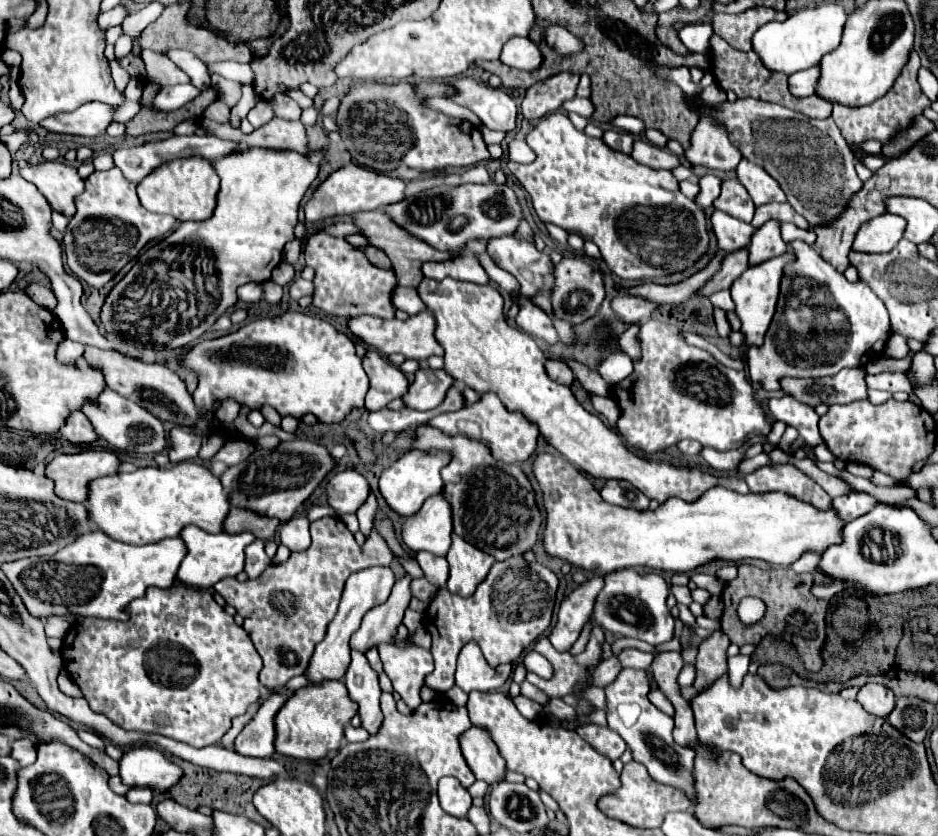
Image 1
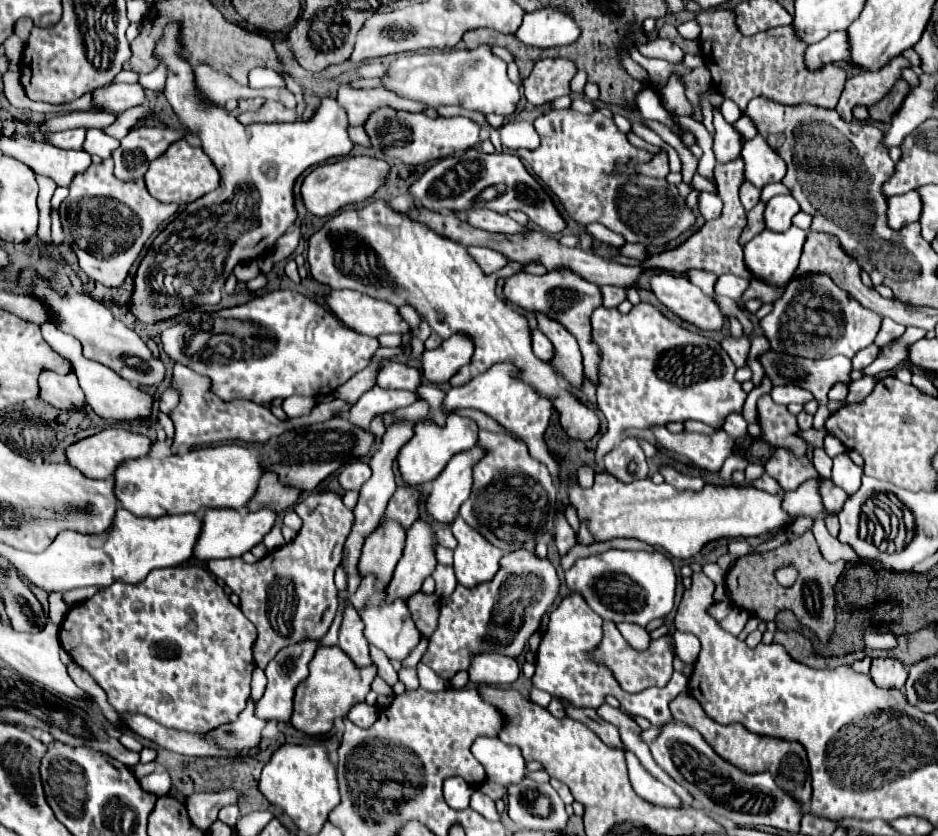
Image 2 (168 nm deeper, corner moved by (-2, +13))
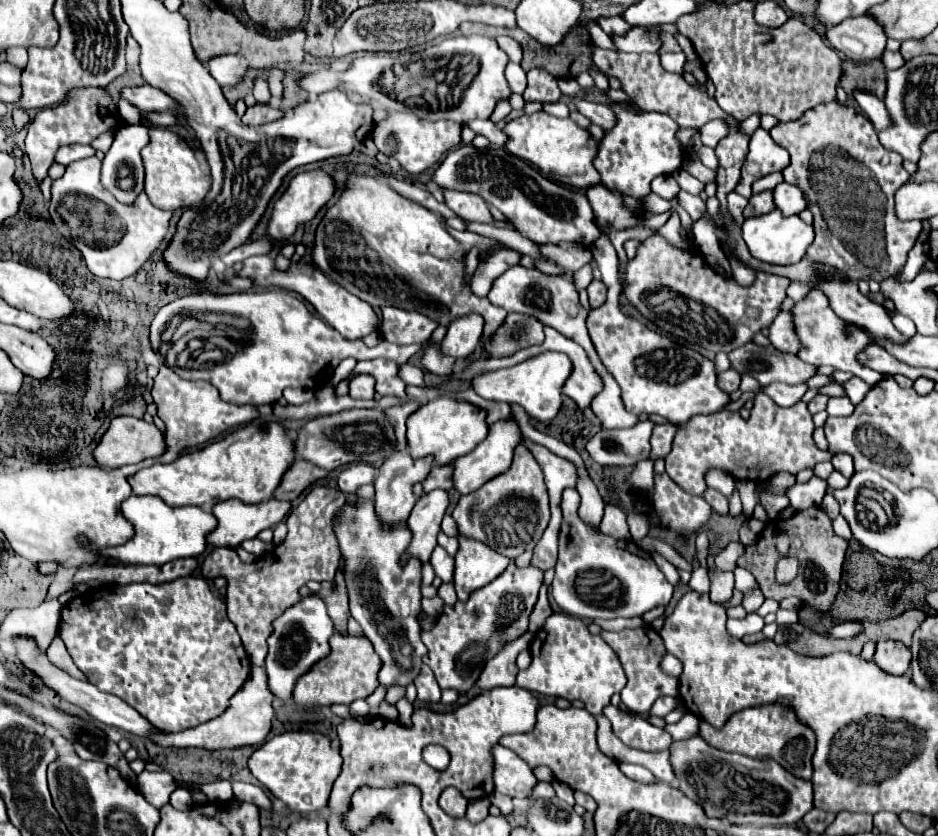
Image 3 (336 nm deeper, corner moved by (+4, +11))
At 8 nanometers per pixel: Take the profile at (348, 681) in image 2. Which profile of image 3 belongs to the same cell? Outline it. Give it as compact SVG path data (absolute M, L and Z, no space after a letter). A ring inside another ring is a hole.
M331 636L331 656L325 656L307 672L307 676L301 676L295 684L293 700L303 710L315 710L315 708L331 708L335 704L349 706L351 702L359 698L367 698L373 694L373 690L379 686L377 674L381 668L381 660L375 654L371 642L367 638L357 636Z

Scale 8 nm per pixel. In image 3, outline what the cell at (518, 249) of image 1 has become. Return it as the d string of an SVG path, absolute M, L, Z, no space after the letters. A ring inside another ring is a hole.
M447 190L445 192L445 204L463 220L481 222L481 224L491 224L493 222L493 214L491 214L489 206L479 196Z

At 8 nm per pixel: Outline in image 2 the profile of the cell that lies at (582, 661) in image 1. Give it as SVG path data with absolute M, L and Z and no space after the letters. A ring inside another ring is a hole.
M605 622L603 624L603 640L601 640L601 646L597 648L597 662L605 662L605 666L609 666L619 682L619 686L629 692L629 694L635 694L635 692L643 692L651 686L665 686L669 680L671 680L671 674L673 674L673 642L671 642L671 634L665 634L661 636L659 640L651 640L649 642L649 648L645 650L635 650L629 642L625 642L625 638L621 636L621 632L615 628L613 622Z

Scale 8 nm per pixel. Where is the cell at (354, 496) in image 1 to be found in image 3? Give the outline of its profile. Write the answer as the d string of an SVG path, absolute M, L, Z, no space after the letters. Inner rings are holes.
M353 464L339 474L339 488L345 494L353 494L363 484L371 484L375 478L375 468L369 464Z

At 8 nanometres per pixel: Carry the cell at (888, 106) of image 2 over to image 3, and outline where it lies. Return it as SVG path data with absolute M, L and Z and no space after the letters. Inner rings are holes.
M843 60L843 68L845 68L845 76L841 80L841 86L849 96L855 92L855 88L867 88L877 96L885 96L887 72L881 62L855 64L851 60Z

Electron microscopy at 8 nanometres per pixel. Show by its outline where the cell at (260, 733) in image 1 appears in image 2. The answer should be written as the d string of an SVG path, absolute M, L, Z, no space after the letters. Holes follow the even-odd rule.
M305 638L293 646L285 646L277 652L277 656L269 662L269 666L265 668L265 674L269 678L267 688L263 698L257 702L257 716L265 718L265 720L283 720L289 722L291 714L293 714L293 694L295 688L299 686L299 682L303 682L307 678L307 666L315 654L315 650L319 648L319 640L311 640Z

